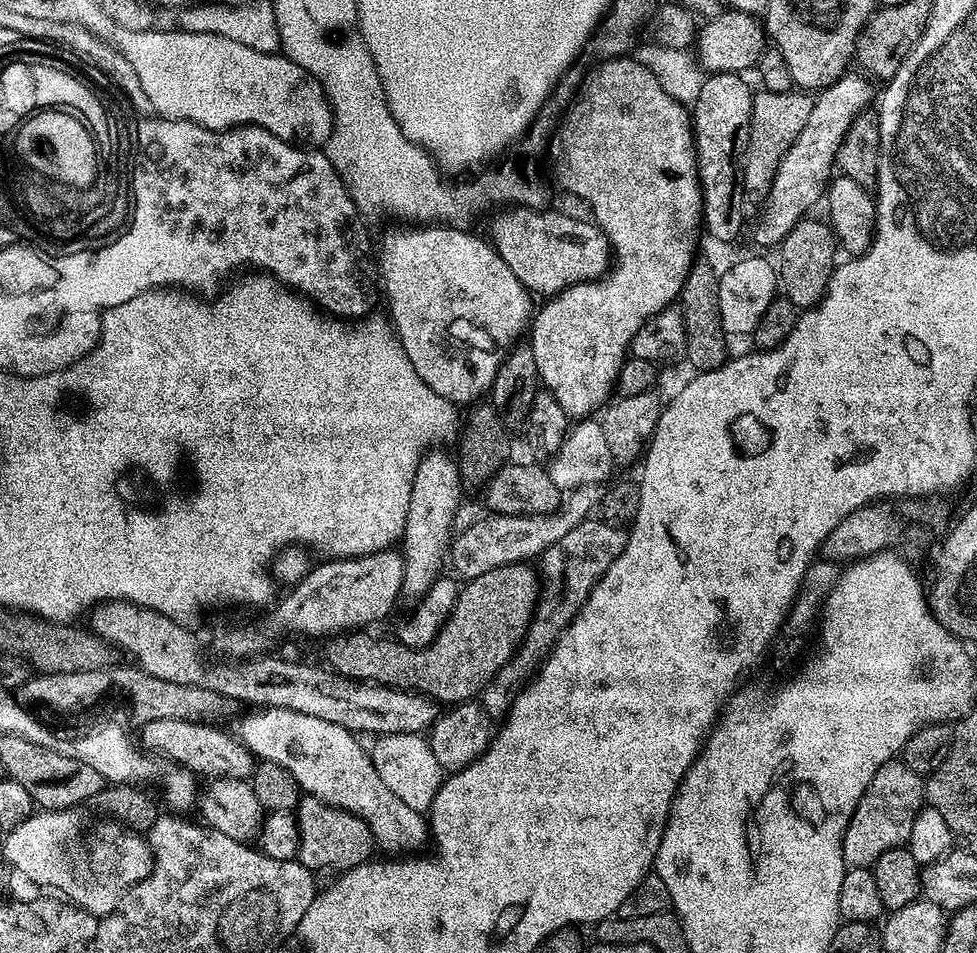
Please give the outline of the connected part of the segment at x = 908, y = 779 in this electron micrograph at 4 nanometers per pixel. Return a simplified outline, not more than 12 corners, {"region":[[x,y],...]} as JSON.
{"region":[[903,759],[874,774],[846,826],[845,865],[905,847],[926,784]]}

